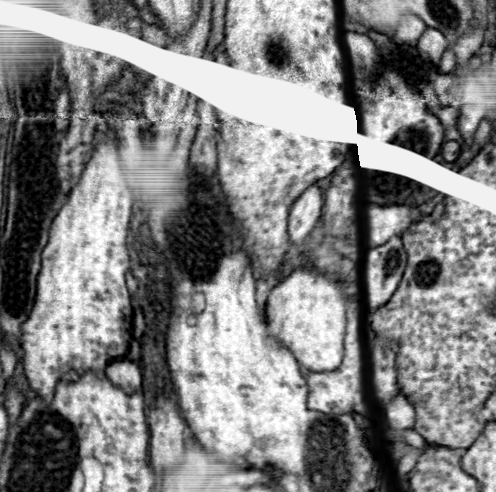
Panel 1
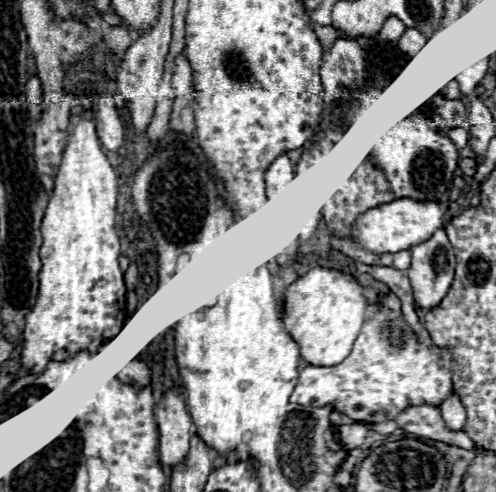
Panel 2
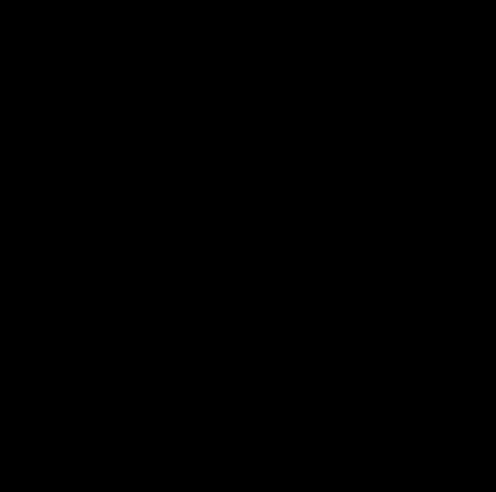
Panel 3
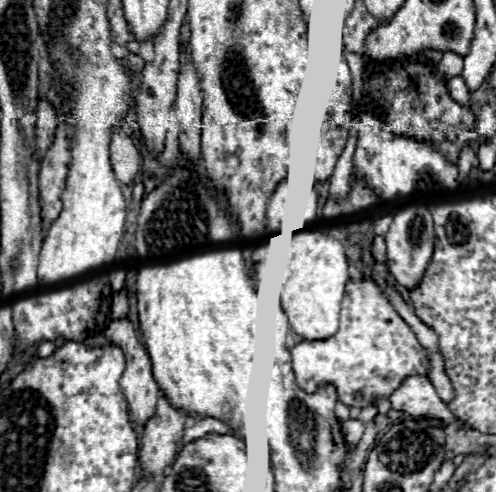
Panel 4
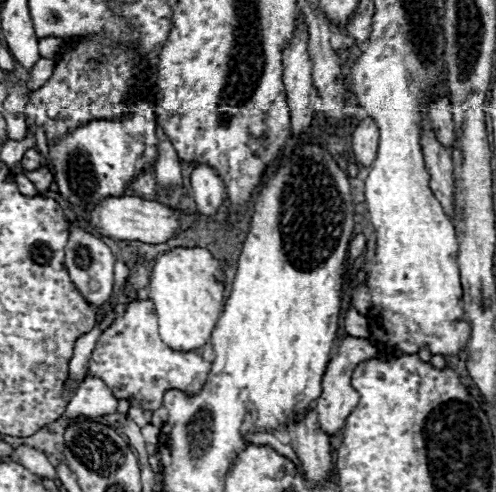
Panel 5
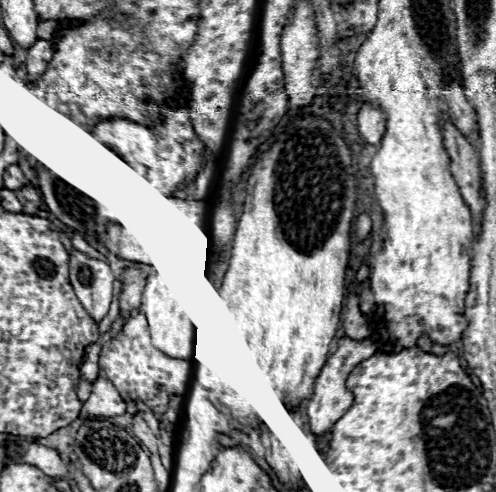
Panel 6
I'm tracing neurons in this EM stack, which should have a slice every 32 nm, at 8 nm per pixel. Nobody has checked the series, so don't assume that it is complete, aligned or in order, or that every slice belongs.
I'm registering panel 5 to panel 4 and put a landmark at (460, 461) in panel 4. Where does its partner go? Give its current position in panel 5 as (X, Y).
(51, 463)

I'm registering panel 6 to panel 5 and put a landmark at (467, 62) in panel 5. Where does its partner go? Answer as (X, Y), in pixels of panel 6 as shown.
(476, 44)

